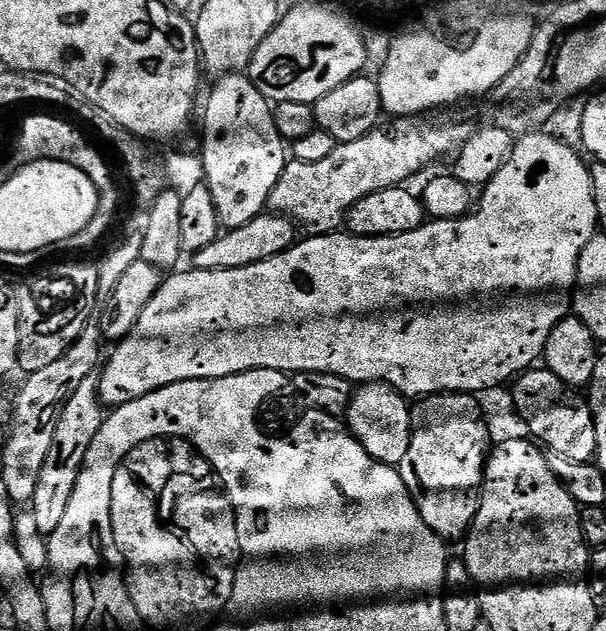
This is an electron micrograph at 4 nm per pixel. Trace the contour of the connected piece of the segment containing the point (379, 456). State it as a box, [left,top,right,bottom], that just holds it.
[344,382,412,467]

